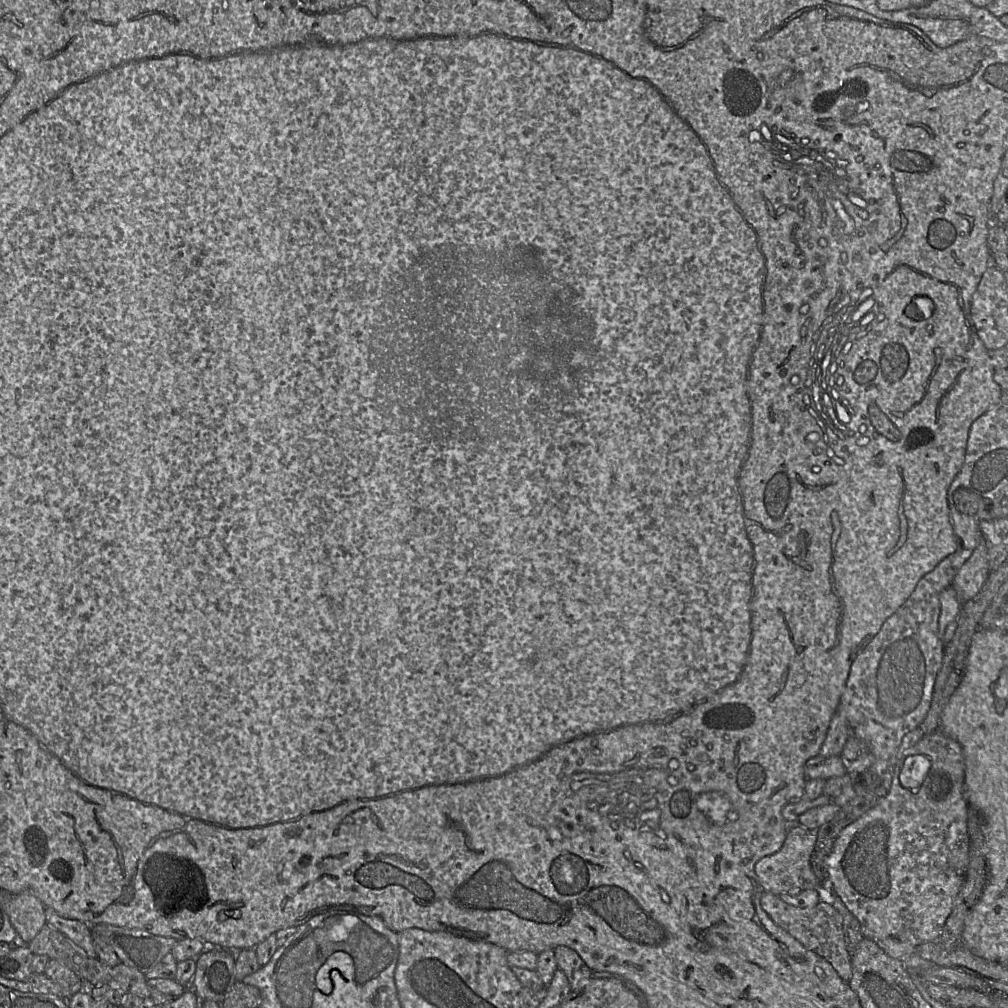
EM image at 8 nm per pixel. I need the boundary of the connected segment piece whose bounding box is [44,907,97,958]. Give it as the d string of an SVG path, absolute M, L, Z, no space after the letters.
M46 907L44 912L46 924L68 937L75 945L83 949L89 957L97 958L91 926L79 920L63 918L49 907Z

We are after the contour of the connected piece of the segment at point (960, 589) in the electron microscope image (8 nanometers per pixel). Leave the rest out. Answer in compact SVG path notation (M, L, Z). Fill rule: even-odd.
M982 540L961 566L951 584L962 604L979 593L990 572L987 548Z

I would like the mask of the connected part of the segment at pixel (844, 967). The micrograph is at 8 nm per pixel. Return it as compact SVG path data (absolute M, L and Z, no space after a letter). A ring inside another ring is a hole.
M764 891L760 897L760 904L776 925L798 940L806 949L829 962L843 981L850 981L851 954L845 944L842 917L829 901L820 901L815 906L799 908L784 902L779 895Z

